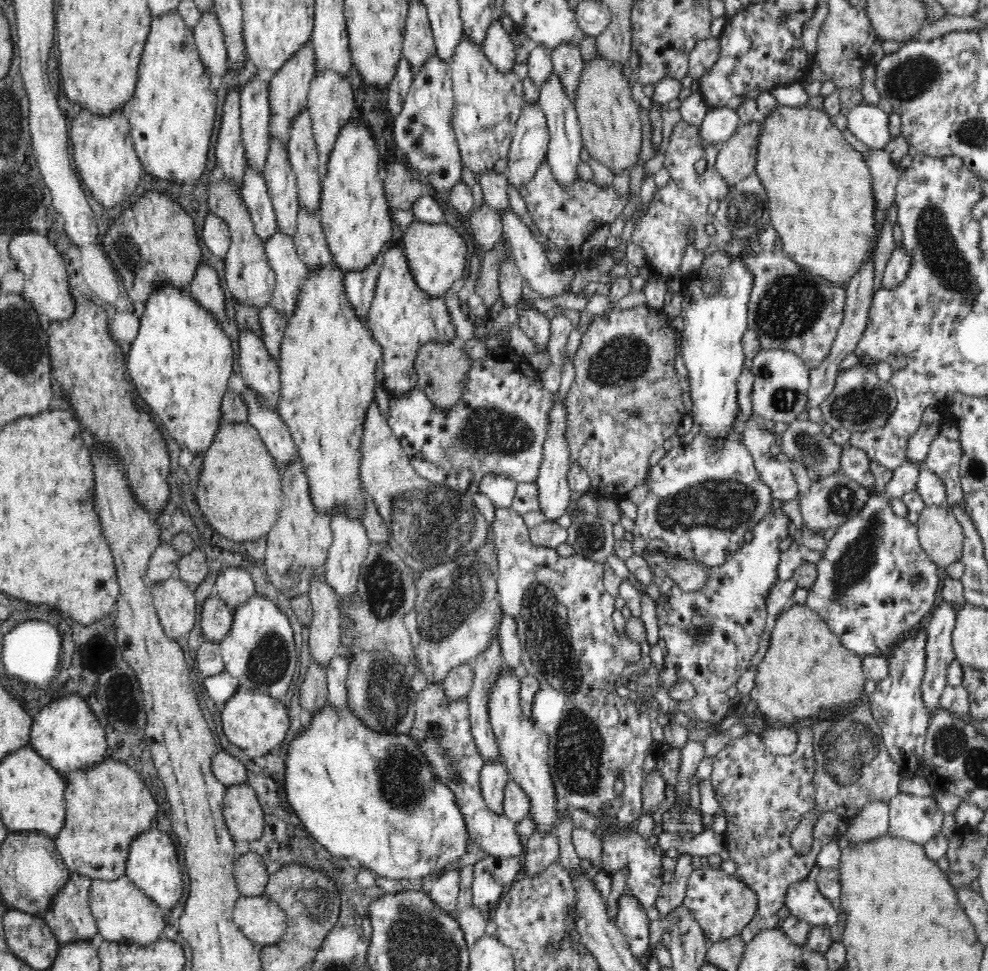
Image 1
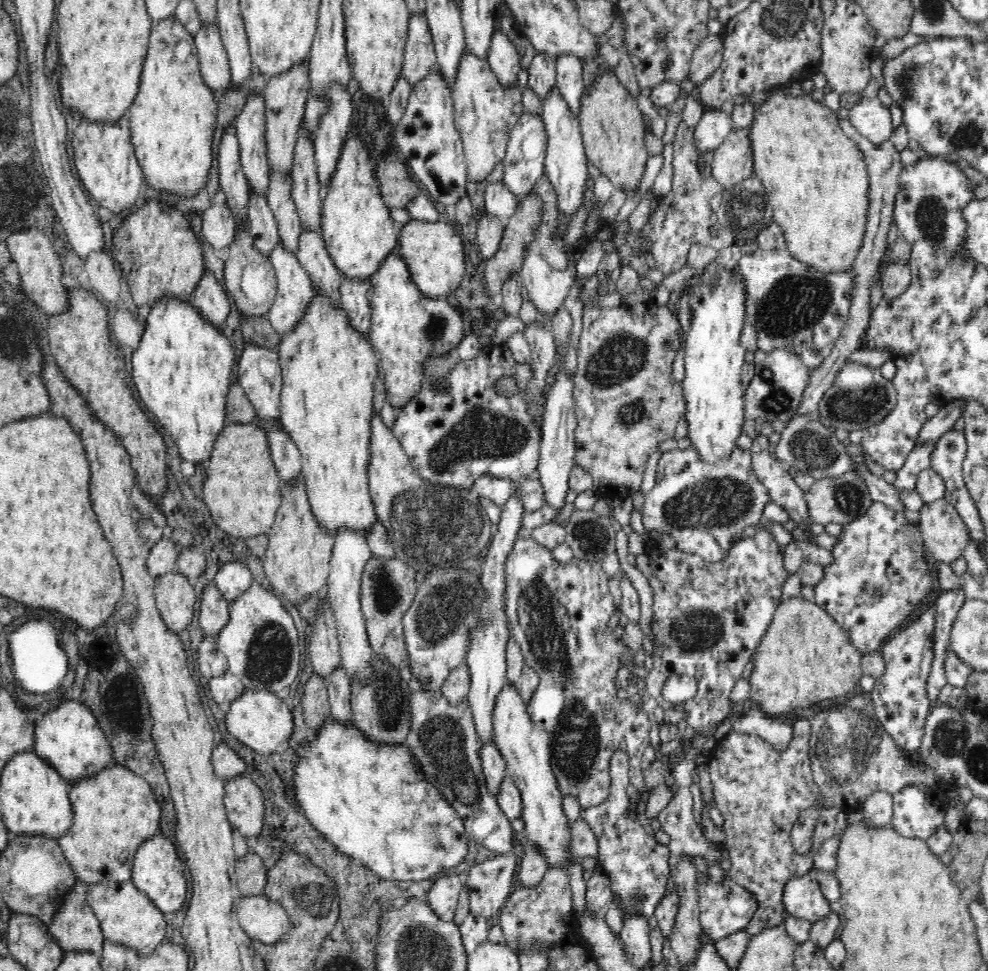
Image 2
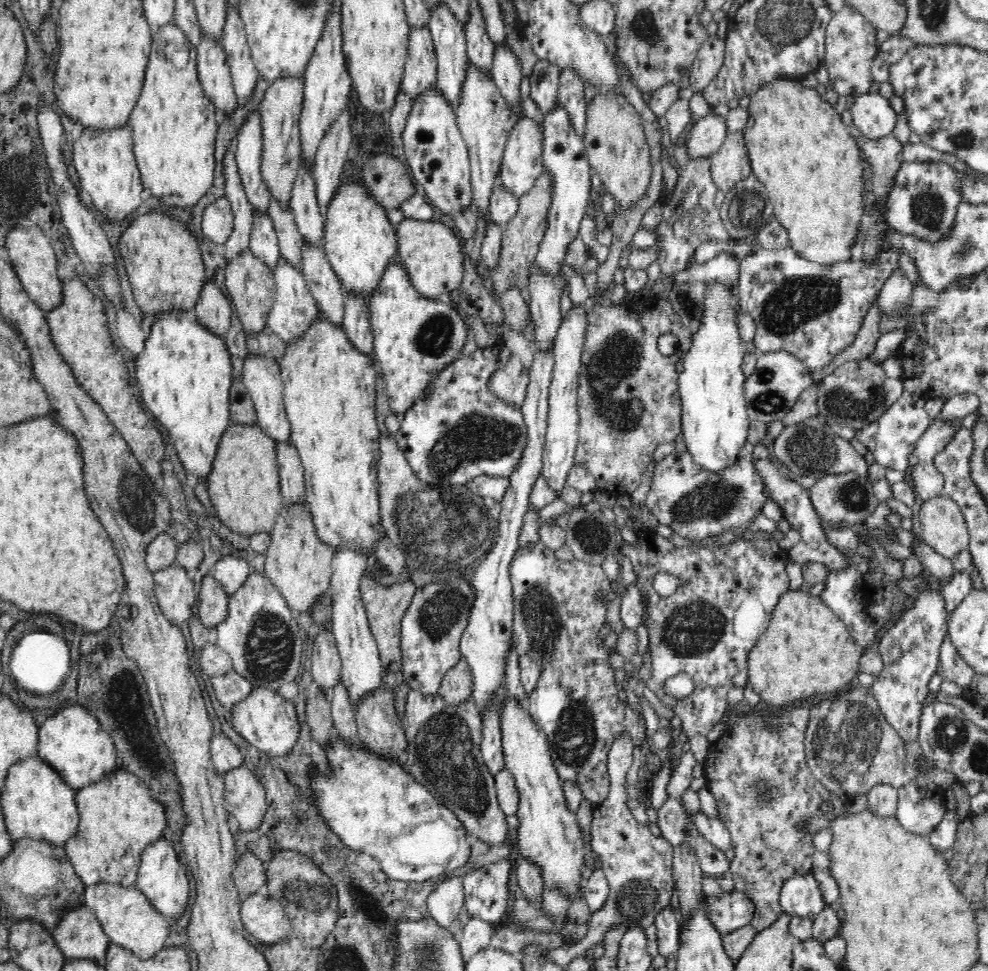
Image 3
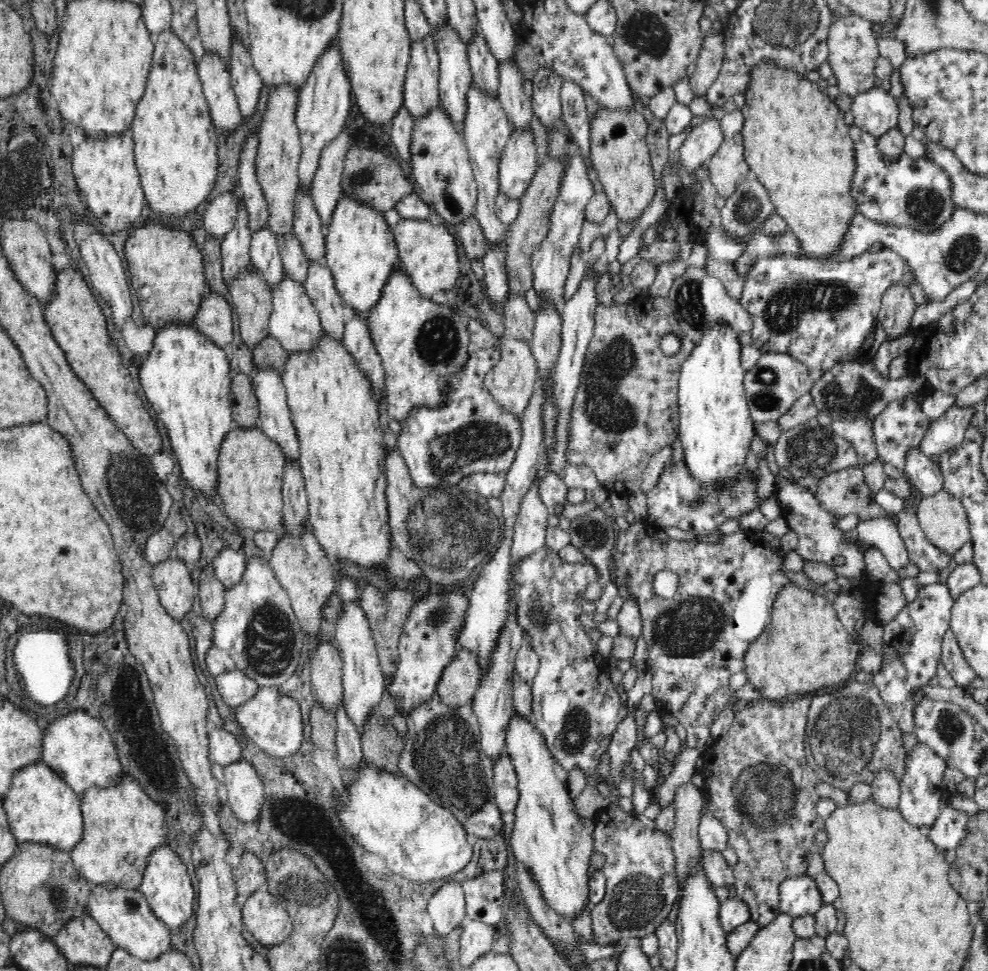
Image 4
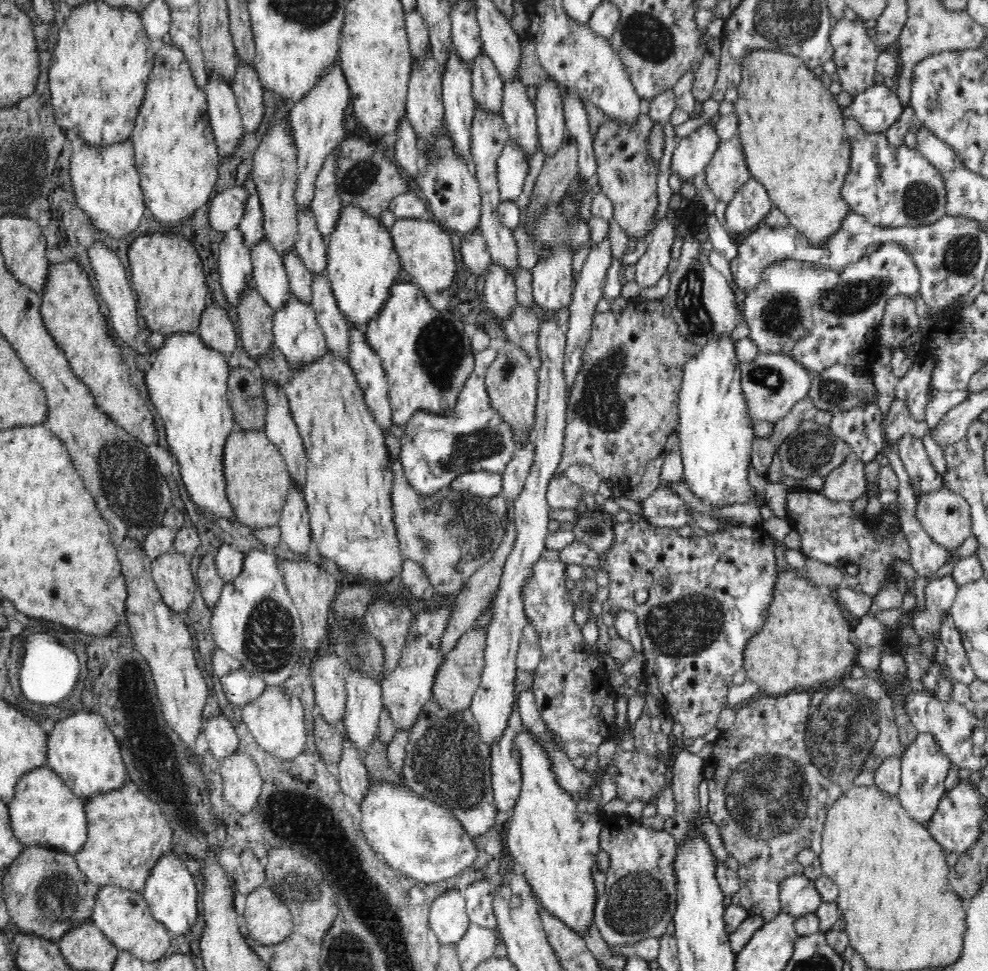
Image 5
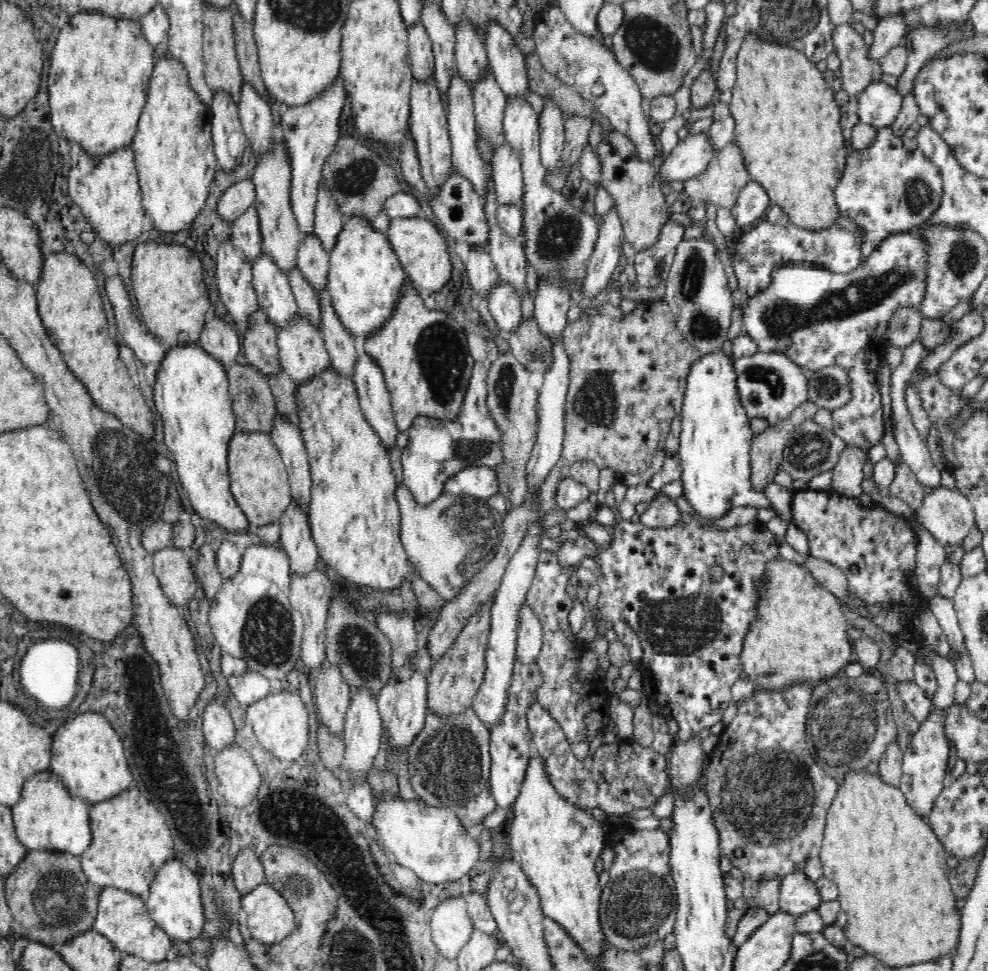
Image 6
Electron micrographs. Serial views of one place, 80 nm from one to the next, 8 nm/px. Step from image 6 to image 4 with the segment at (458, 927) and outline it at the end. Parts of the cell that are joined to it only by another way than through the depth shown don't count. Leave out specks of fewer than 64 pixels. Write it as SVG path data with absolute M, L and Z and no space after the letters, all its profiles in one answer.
M448 879L434 894L438 896L430 900L427 912L431 916L433 928L445 937L467 919L464 889L461 883Z

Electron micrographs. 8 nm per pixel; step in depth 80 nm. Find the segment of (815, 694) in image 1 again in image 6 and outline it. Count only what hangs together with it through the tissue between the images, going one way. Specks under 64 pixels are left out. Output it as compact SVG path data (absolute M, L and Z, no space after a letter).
M778 557L768 561L764 571L767 580L757 587L758 612L754 624L750 625L750 632L744 638L741 652L746 679L761 690L782 691L791 684L798 684L798 681L812 684L842 674L846 666L854 662L853 639L850 639L851 628L842 614L837 597L824 590L804 564L798 565Z

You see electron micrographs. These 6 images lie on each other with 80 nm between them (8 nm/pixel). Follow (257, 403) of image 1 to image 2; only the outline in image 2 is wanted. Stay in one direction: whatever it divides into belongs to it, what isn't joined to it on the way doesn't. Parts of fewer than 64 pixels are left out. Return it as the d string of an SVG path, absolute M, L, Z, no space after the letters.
M256 416L254 422L266 433L270 454L282 484L288 484L288 480L301 476L302 459L299 448L281 426L280 420L263 420Z

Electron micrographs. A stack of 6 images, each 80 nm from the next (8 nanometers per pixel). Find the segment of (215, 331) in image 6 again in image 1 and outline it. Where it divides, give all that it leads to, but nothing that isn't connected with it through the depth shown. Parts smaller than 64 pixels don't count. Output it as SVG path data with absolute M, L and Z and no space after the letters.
M202 262L188 288L196 302L201 303L212 315L216 316L224 312L224 293L214 268Z

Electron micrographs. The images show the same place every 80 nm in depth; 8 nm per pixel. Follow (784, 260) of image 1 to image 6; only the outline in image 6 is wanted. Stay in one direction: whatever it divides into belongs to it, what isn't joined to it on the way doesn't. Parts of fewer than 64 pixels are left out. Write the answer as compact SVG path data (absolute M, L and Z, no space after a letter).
M913 232L888 235L877 249L860 261L858 267L846 274L836 274L820 269L807 262L786 263L774 268L770 276L768 288L750 296L743 312L743 326L760 352L776 352L793 360L798 366L809 370L818 370L827 366L838 365L847 371L851 380L851 400L842 408L831 412L833 432L838 435L848 447L858 447L866 452L882 440L884 428L884 412L882 400L876 382L876 368L882 362L888 344L885 333L890 318L899 307L910 306L920 308L926 290L927 244L921 236Z

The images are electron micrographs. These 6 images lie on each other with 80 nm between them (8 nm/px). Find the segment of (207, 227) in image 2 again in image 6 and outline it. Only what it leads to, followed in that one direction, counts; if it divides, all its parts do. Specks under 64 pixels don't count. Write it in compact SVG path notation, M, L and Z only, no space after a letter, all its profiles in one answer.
M250 179L230 186L216 202L218 217L232 225L243 212L246 212L250 204L255 202L255 196L255 185Z

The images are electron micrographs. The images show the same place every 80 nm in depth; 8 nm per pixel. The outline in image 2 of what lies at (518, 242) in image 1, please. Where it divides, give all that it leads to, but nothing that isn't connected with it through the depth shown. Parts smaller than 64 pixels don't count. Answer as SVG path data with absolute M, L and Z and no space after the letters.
M531 242L519 274L539 312L554 314L563 307L564 298L577 276L577 268L574 261L569 261L568 271L552 268Z

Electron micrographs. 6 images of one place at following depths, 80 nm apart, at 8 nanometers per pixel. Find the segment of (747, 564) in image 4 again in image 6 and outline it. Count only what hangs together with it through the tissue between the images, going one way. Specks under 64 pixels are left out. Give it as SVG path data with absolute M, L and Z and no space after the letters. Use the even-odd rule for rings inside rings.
M757 518L756 522L736 526L729 530L704 529L695 523L689 527L681 523L670 528L648 528L643 526L641 521L635 523L632 520L618 520L618 522L614 522L612 525L610 546L606 550L602 550L598 554L598 560L596 560L604 574L604 582L600 582L599 585L600 588L604 588L604 594L600 592L598 600L598 609L601 613L600 618L603 621L610 621L612 623L616 623L621 619L626 620L639 635L643 646L643 656L641 657L639 666L641 676L644 679L644 692L648 697L655 697L658 711L662 715L668 716L678 722L680 725L680 731L676 736L678 741L688 742L688 740L696 738L701 730L710 729L716 725L721 721L724 709L730 706L730 701L732 701L730 688L739 679L740 672L743 670L741 652L744 638L746 638L747 632L750 632L750 625L754 624L756 613L758 612L759 594L757 587L760 582L767 580L766 571L764 571L767 562L778 557L780 557L778 536L770 532L770 528L766 527L766 522L760 518ZM713 566L720 566L722 568L722 575L719 579L713 579L712 575L710 575L710 570ZM640 592L646 594L644 602L638 598Z

